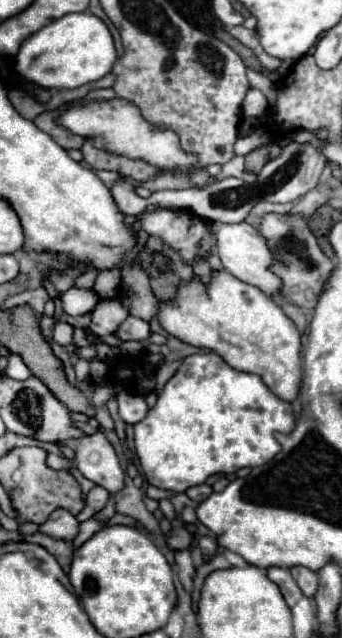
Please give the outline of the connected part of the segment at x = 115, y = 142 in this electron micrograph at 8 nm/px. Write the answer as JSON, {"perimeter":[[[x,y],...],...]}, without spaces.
{"perimeter":[[[113,97],[109,101],[93,99],[79,105],[67,105],[59,109],[59,115],[55,121],[79,137],[93,139],[93,145],[101,151],[127,157],[127,159],[143,159],[145,163],[157,167],[159,171],[185,175],[197,189],[205,189],[205,185],[215,181],[209,175],[207,167],[199,165],[199,157],[195,153],[187,153],[181,147],[179,137],[177,133],[173,133],[173,129],[161,129],[157,125],[149,125],[149,121],[141,117],[141,111],[137,109],[137,105],[121,97]]]}

